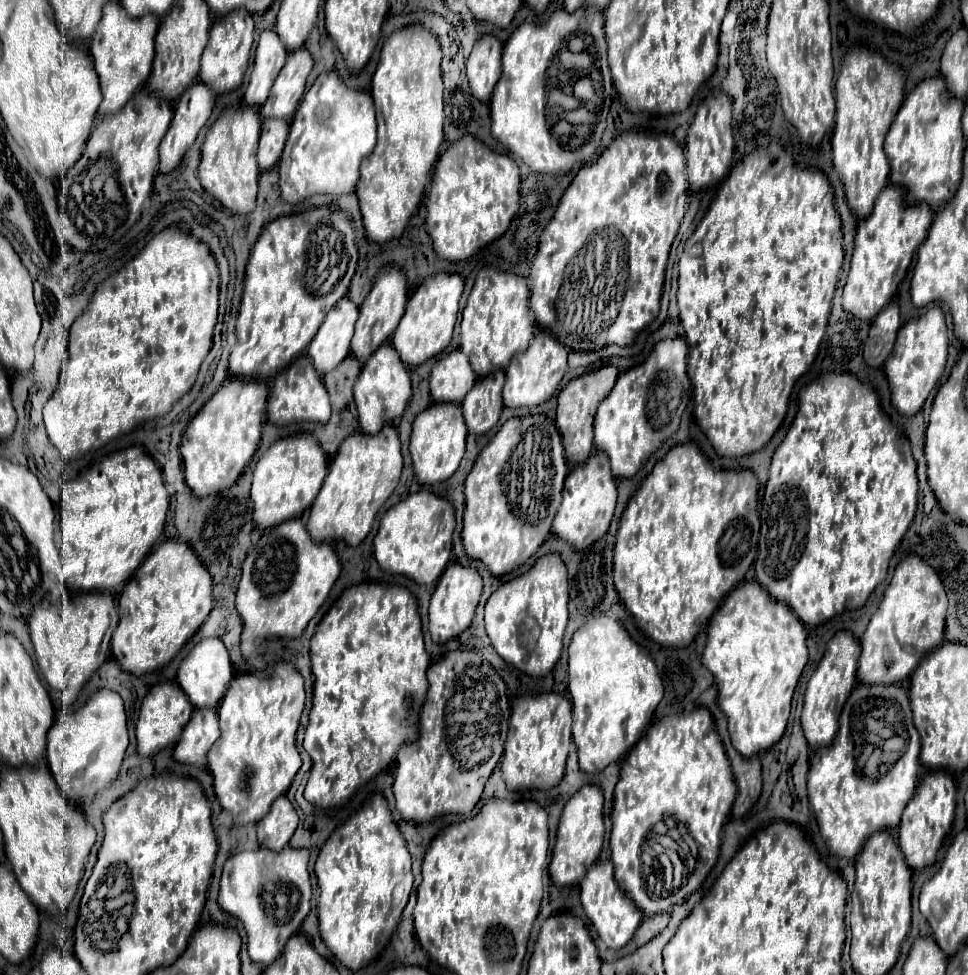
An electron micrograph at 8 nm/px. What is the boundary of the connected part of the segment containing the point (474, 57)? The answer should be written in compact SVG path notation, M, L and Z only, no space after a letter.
M481 35L467 59L467 79L473 95L489 101L491 91L501 75L501 49L503 43L493 35Z

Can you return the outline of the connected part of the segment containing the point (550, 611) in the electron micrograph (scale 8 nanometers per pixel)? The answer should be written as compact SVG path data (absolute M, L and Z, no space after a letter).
M555 553L539 557L527 573L499 585L499 589L487 599L487 603L485 603L485 629L487 629L487 635L491 639L491 645L507 663L515 665L519 671L533 675L533 677L547 675L561 657L563 633L567 629L567 601L569 601L567 567L565 567L563 559L559 559L559 555L555 555Z

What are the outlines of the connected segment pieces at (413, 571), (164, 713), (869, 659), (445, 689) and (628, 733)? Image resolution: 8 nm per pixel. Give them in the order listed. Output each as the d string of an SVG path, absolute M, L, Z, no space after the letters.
M419 491L409 495L407 499L393 505L381 519L379 531L373 541L373 553L381 569L391 573L401 573L413 579L419 585L435 585L439 575L445 571L449 559L451 559L451 539L455 531L455 507L447 497L433 495L429 491Z
M163 681L163 683L153 685L149 689L149 693L145 695L145 699L141 703L141 709L139 709L139 721L137 721L137 729L135 729L139 755L149 757L149 755L155 755L157 751L165 749L167 745L177 743L179 735L181 735L181 729L189 721L191 713L193 713L191 701L187 699L185 691L177 683Z
M909 555L905 557L893 573L893 579L889 583L889 587L885 589L883 601L879 605L879 609L875 611L875 615L871 617L863 637L861 637L861 657L859 657L859 671L857 677L861 683L901 683L905 681L913 669L917 667L919 659L929 653L931 649L939 647L943 643L943 631L945 631L945 615L947 615L947 593L943 591L943 583L939 579L939 575L935 575L935 571L931 571L931 567L927 567L927 563L923 563L923 559L919 559L919 555Z
M455 649L435 661L427 669L429 693L419 715L419 737L413 743L403 743L397 755L397 773L393 793L397 799L397 811L405 821L425 823L445 813L471 813L479 801L485 781L497 767L503 755L503 743L509 731L509 701L507 689L499 673L491 663L483 659L477 649Z
M597 617L597 619L591 619L587 621L583 627L579 627L575 631L575 635L571 637L571 643L569 643L569 695L571 695L571 703L573 703L573 743L577 745L577 755L579 755L579 767L587 773L599 773L603 771L609 763L617 761L619 757L623 757L637 741L639 737L643 735L643 731L649 727L651 723L651 717L653 717L653 711L655 707L659 705L659 701L663 699L663 683L661 683L661 677L659 677L659 671L655 667L655 661L653 657L649 655L649 651L645 651L643 647L639 647L629 635L627 631L623 631L623 625L617 621L617 619L611 619L611 617Z

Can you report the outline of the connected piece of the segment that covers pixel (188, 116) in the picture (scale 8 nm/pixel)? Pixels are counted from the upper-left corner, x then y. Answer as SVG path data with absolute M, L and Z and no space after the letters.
M197 81L191 85L191 91L185 91L183 99L175 103L171 125L159 145L161 173L173 171L181 163L185 151L197 139L199 129L207 123L213 109L213 101L215 95L211 95L211 91L207 91L207 87Z

